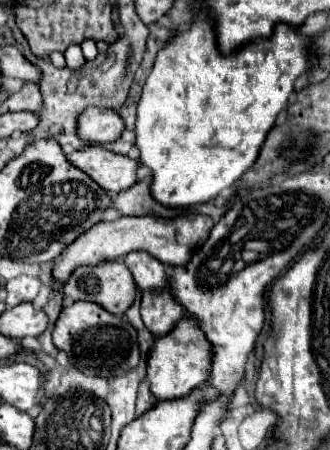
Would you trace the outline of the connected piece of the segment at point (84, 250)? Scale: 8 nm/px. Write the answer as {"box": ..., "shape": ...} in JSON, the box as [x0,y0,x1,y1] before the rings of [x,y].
{"box":[53,213,215,281],"shape":[[[189,213],[175,219],[161,219],[161,217],[147,215],[147,217],[121,217],[111,223],[101,221],[95,227],[91,227],[87,235],[81,235],[79,239],[75,239],[75,243],[67,247],[67,251],[63,251],[63,255],[55,261],[53,277],[57,281],[67,281],[71,271],[79,265],[97,265],[101,261],[123,257],[131,251],[147,251],[159,257],[163,263],[179,267],[187,263],[189,255],[193,255],[195,249],[201,247],[201,243],[205,243],[213,227],[215,227],[215,221],[209,215],[201,215],[201,213]]]}

